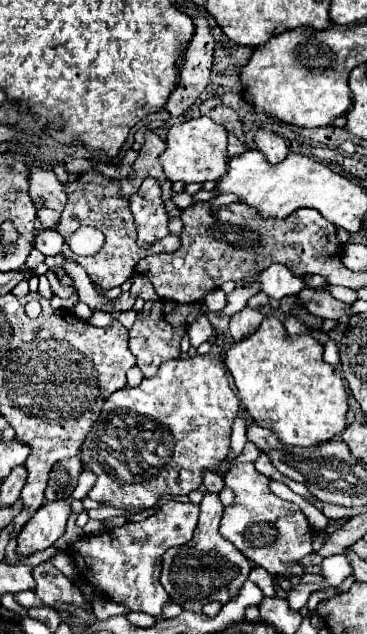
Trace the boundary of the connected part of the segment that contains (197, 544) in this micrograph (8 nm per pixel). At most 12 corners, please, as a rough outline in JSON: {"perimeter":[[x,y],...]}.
{"perimeter":[[218,493],[200,503],[160,581],[184,611],[234,599],[252,563],[218,533]]}

